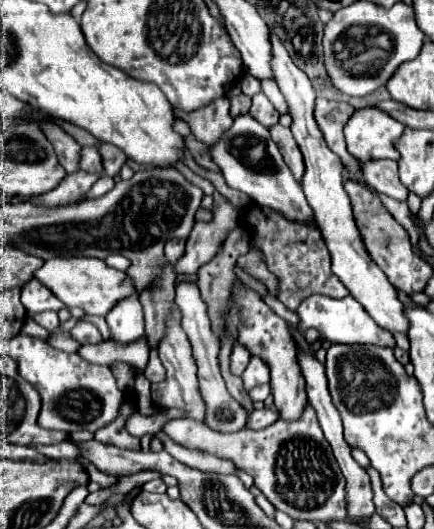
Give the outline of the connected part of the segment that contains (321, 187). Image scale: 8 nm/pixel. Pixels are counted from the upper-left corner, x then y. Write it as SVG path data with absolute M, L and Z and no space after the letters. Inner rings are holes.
M273 31L269 33L269 37L271 37L269 41L273 47L273 77L281 93L285 95L285 101L289 103L289 115L293 117L291 131L305 159L305 175L301 179L301 185L303 185L307 203L315 213L315 219L319 223L327 249L331 253L331 263L333 263L331 271L341 279L341 283L349 289L349 293L365 307L365 311L375 319L377 325L381 325L387 331L407 333L409 323L403 315L403 303L399 301L395 287L389 283L389 279L385 279L385 273L379 271L373 259L369 259L369 253L365 251L365 245L361 243L361 235L353 219L349 195L345 195L345 189L343 189L343 177L341 177L343 163L341 159L337 159L337 155L333 155L333 151L329 151L313 119L313 103L315 103L313 85L309 83L309 77L291 61L281 39L273 35Z

